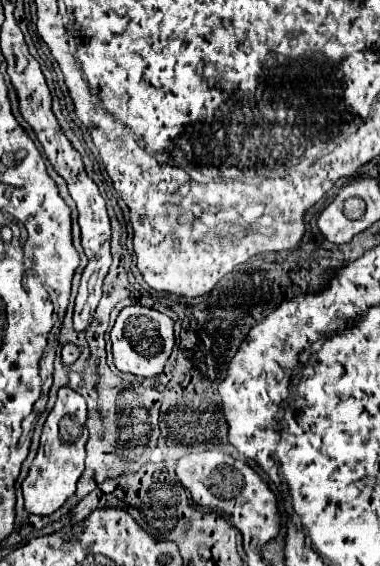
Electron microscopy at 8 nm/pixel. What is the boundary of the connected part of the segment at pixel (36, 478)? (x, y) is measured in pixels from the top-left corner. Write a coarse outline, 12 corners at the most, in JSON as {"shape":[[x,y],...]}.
{"shape":[[59,390],[21,482],[25,508],[49,516],[85,468],[87,404]]}

